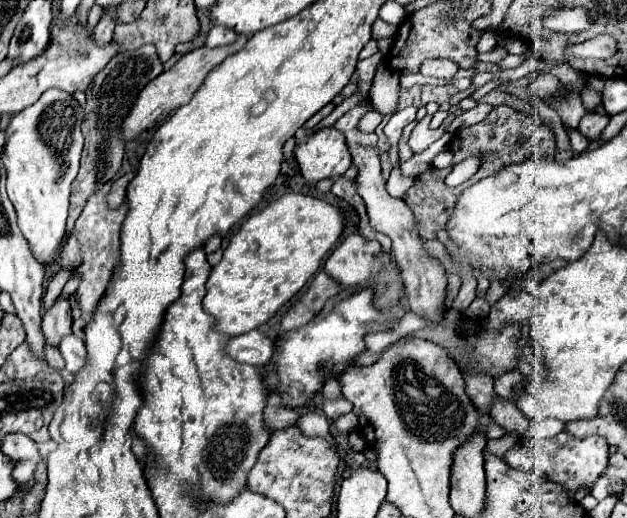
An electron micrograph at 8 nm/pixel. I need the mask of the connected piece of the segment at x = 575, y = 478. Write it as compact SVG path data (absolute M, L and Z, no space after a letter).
M560 432L554 438L546 438L546 440L524 438L524 442L520 440L514 448L510 448L506 452L504 460L512 468L534 470L534 472L546 476L548 480L560 482L570 494L574 494L580 486L586 486L586 488L594 486L598 474L602 474L602 470L606 468L608 444L602 436L590 436L590 438L578 440L568 432Z

